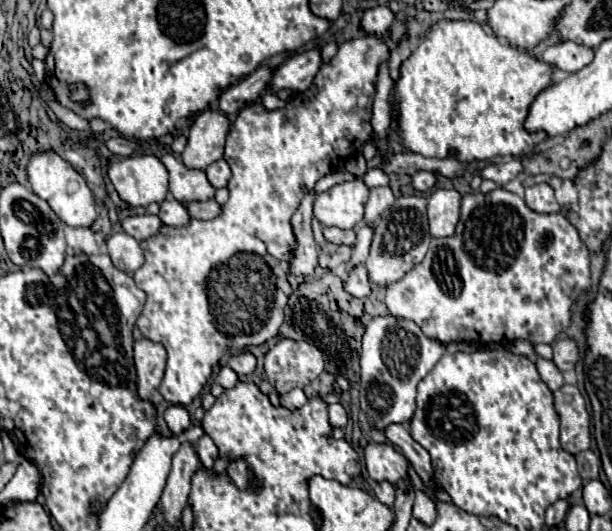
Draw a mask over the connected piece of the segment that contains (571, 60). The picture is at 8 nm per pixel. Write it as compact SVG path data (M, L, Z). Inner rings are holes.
M564 41L564 43L552 45L542 53L542 59L546 63L552 63L566 73L580 71L582 67L586 67L592 61L592 57L594 57L594 51L590 47L578 45L574 41Z

